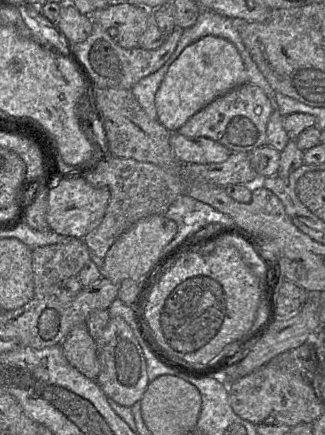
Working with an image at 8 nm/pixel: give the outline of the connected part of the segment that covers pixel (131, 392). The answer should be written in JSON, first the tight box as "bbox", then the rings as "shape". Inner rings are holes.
{"bbox":[95,317,149,407],"shape":[[[112,317],[102,335],[95,340],[100,373],[96,379],[105,395],[116,403],[131,407],[140,402],[149,384],[147,363],[132,328],[121,317]]]}

